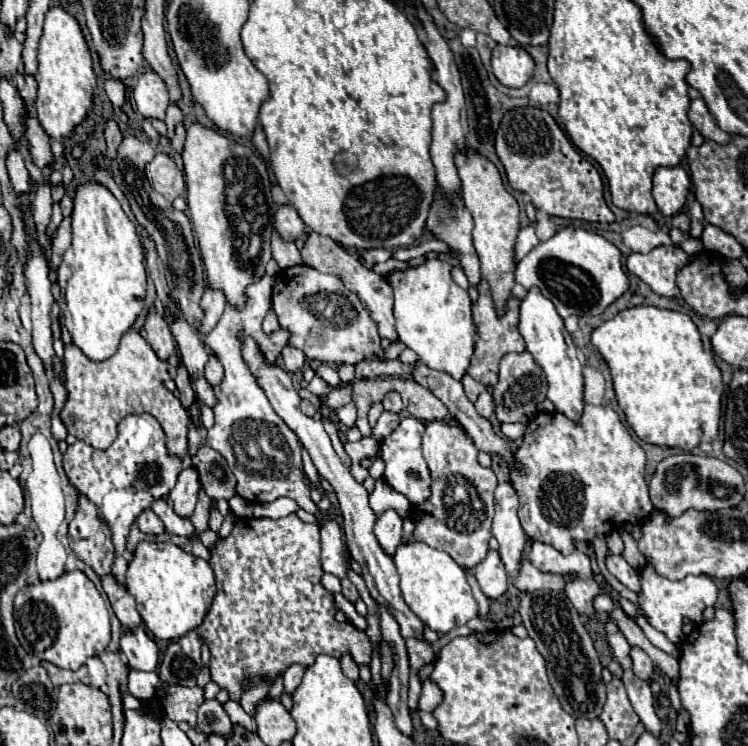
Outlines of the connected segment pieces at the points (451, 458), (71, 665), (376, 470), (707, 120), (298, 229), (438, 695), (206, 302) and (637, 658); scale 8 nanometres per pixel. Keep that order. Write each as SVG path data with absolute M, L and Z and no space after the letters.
M450 420L426 422L422 450L424 450L424 458L426 458L430 474L432 474L432 496L428 498L428 502L424 502L420 506L412 506L410 514L412 514L412 518L418 520L418 526L414 530L414 540L422 540L422 542L430 544L432 548L444 550L462 568L474 568L486 556L488 540L492 536L490 524L492 524L492 516L494 516L496 474L492 472L492 468L482 468L478 464L476 456L480 450L472 442L472 438L468 438L468 434L458 424L452 424Z
M80 570L64 572L56 580L34 582L34 584L24 586L16 594L16 600L14 600L14 618L16 618L16 634L18 634L22 648L28 654L38 656L40 660L48 660L58 668L78 670L90 656L100 654L110 644L110 614L108 614L108 608L106 608L102 596L100 596L100 592L92 584L92 580Z
M376 454L376 456L370 458L368 472L370 472L370 476L372 476L374 480L376 480L376 478L382 478L382 472L384 472L384 460L382 460L380 454Z
M702 98L692 100L690 110L688 110L688 118L692 120L692 124L696 126L696 130L698 130L704 138L714 140L714 142L718 142L718 144L728 144L728 142L732 140L730 134L722 132L722 130L716 126L716 120L714 120L712 114L708 112L708 108L706 108L706 104L704 104Z
M280 204L278 206L276 216L274 216L274 226L276 226L278 234L290 242L294 242L306 230L304 222L300 220L300 216L292 204Z
M426 678L422 682L422 694L418 700L418 710L434 712L440 706L440 702L442 702L442 690L430 678Z
M206 288L202 302L200 302L202 310L206 312L206 316L202 320L202 328L200 328L202 334L208 334L216 326L216 322L220 320L220 314L224 312L224 304L226 304L224 292L220 292L216 288Z
M638 646L630 648L630 658L632 658L632 672L640 678L640 680L648 680L654 668L654 662L648 658L648 654L644 650L640 650Z

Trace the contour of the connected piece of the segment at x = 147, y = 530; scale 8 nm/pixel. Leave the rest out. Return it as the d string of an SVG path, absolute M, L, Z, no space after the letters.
M144 510L138 520L136 520L138 528L144 532L144 534L162 534L164 532L164 524L162 520L152 512L152 510Z

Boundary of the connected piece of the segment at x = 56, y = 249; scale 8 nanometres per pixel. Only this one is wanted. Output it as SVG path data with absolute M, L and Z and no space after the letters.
M64 218L60 228L58 228L58 234L52 242L52 248L50 248L50 264L52 264L54 272L58 270L58 266L62 262L62 254L70 246L70 240L72 240L72 236L70 236L70 218Z

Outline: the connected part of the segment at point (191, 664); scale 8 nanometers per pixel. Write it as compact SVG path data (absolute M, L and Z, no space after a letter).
M190 630L182 638L172 640L166 652L162 654L158 668L158 676L162 684L196 686L196 676L202 668L200 648L202 648L202 640L196 634L196 630Z

